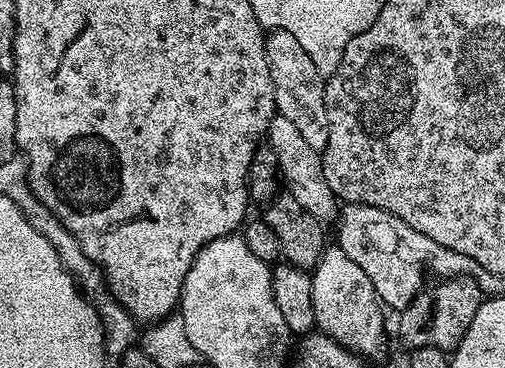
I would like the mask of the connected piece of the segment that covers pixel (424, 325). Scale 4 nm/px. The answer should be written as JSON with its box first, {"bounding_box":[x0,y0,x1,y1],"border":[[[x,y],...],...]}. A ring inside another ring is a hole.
{"bounding_box":[397,276,483,351],"border":[[[476,276],[449,277],[446,281],[437,281],[434,285],[426,284],[414,297],[412,303],[400,310],[397,321],[397,333],[412,351],[419,347],[439,347],[446,351],[457,348],[457,344],[467,335],[475,311],[479,311],[483,294],[477,285]]]}

